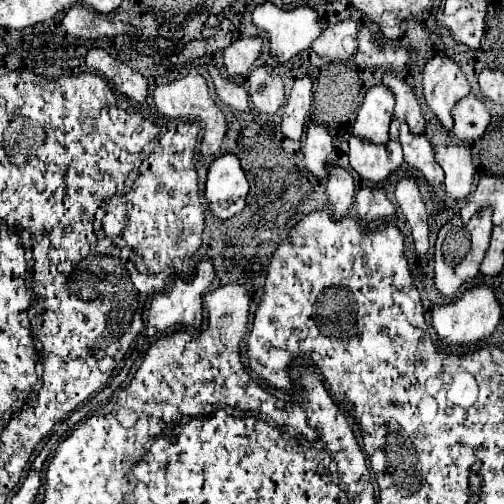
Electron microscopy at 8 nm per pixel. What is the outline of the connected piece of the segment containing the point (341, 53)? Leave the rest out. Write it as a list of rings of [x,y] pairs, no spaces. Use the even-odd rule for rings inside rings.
[[[343,20],[327,30],[313,42],[313,50],[329,62],[353,60],[357,54],[359,26],[355,20]]]

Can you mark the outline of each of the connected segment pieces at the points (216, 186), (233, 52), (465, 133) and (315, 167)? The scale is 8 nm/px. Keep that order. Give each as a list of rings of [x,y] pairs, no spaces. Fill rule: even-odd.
[[[235,154],[219,156],[207,174],[205,198],[215,218],[227,220],[243,210],[249,192],[247,176]]]
[[[261,36],[239,38],[239,40],[235,40],[233,44],[229,44],[229,46],[223,50],[227,74],[229,74],[231,78],[235,78],[235,80],[245,78],[245,76],[251,72],[255,60],[259,58],[261,44],[263,44],[263,38],[261,38]]]
[[[473,94],[461,98],[455,108],[453,108],[453,118],[455,118],[455,136],[463,142],[469,140],[479,140],[489,126],[489,110],[487,106]]]
[[[311,122],[307,126],[307,138],[305,138],[307,170],[323,178],[327,174],[325,166],[327,166],[331,152],[333,152],[333,134],[325,126]]]

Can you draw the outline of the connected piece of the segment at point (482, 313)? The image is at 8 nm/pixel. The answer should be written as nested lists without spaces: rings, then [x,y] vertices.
[[[477,286],[477,288],[471,288],[471,290],[463,292],[459,298],[455,298],[449,304],[435,306],[431,316],[433,316],[433,328],[437,330],[439,340],[441,342],[445,340],[443,344],[447,344],[447,346],[473,344],[473,342],[489,338],[493,334],[495,326],[501,320],[501,304],[499,304],[499,300],[497,300],[497,296],[491,288]]]

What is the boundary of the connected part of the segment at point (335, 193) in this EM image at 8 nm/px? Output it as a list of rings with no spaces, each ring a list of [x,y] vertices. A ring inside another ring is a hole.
[[[333,164],[327,168],[329,170],[329,182],[327,182],[327,196],[331,200],[333,212],[335,216],[345,216],[347,208],[353,202],[353,194],[355,194],[355,184],[353,184],[353,176],[349,170]]]

